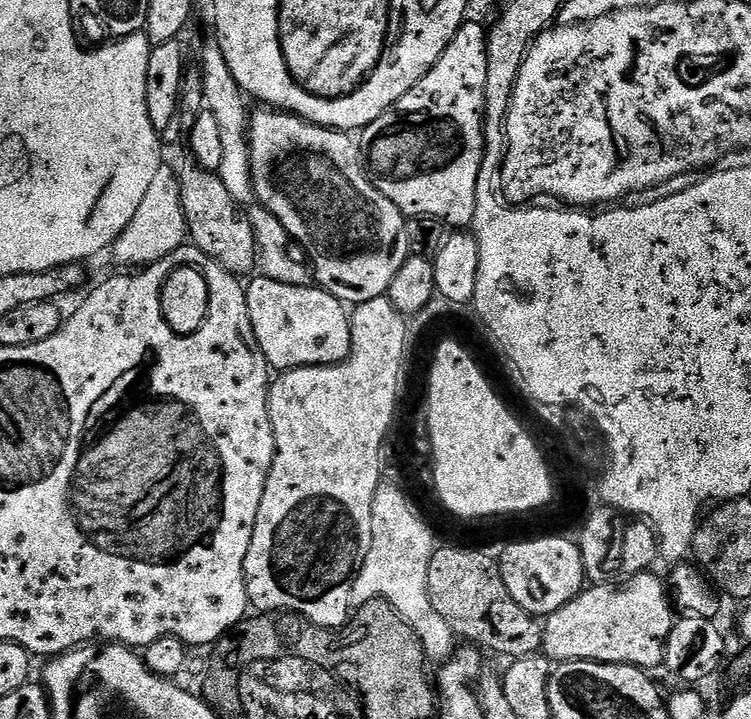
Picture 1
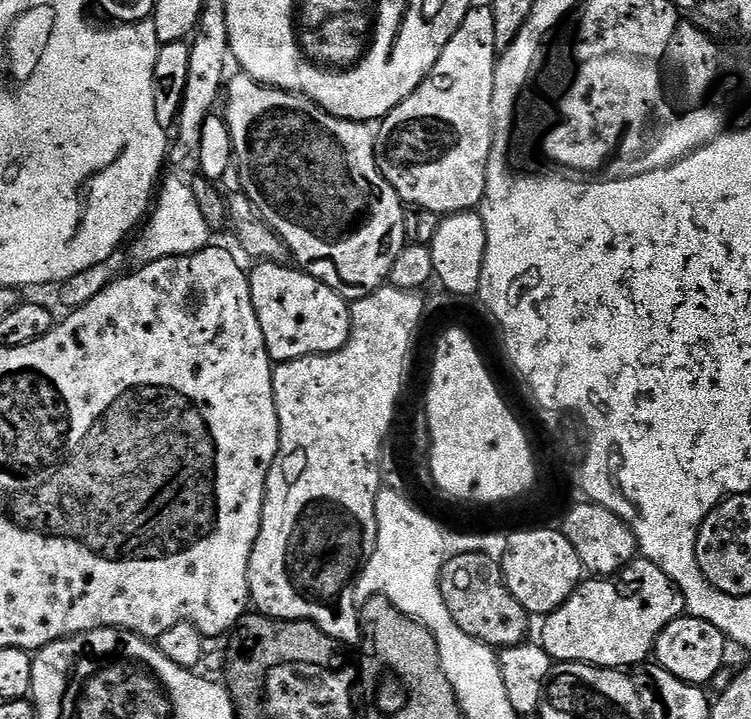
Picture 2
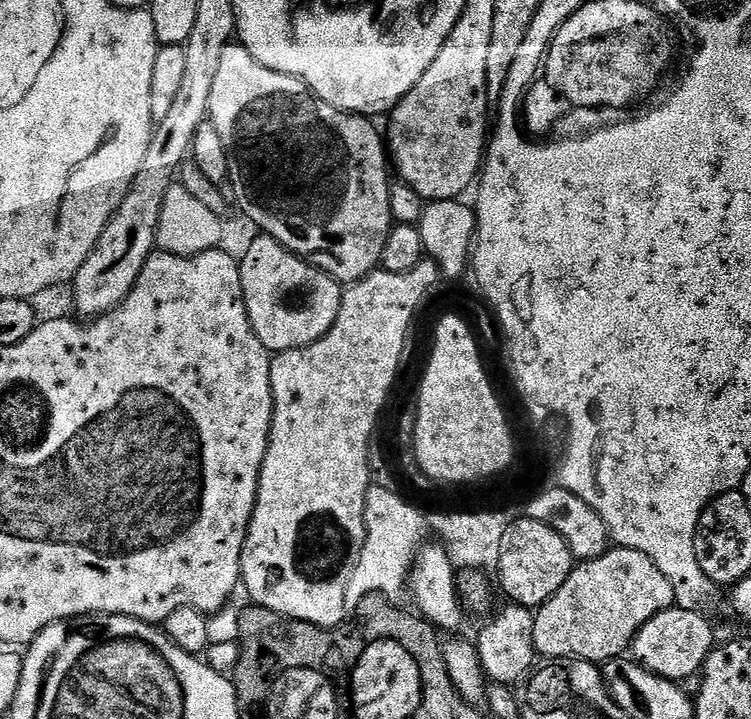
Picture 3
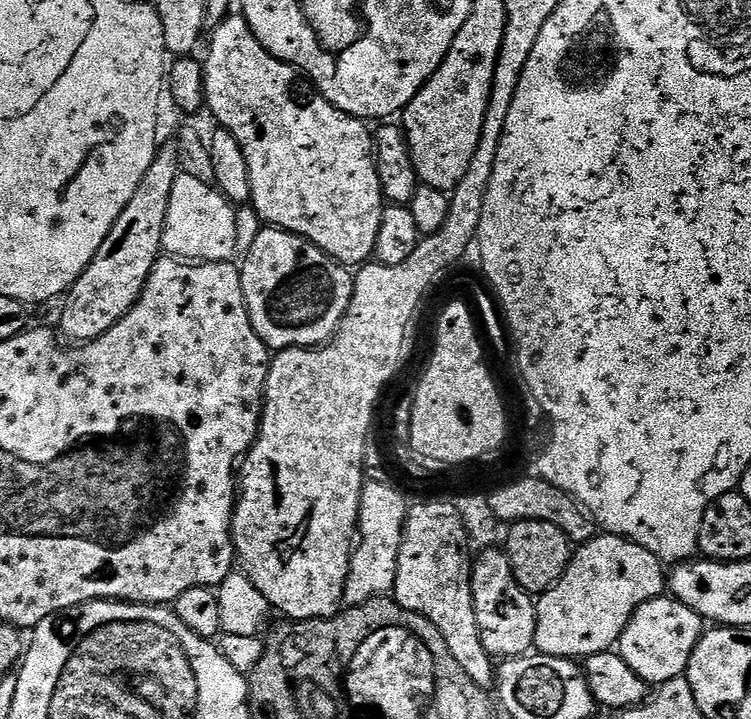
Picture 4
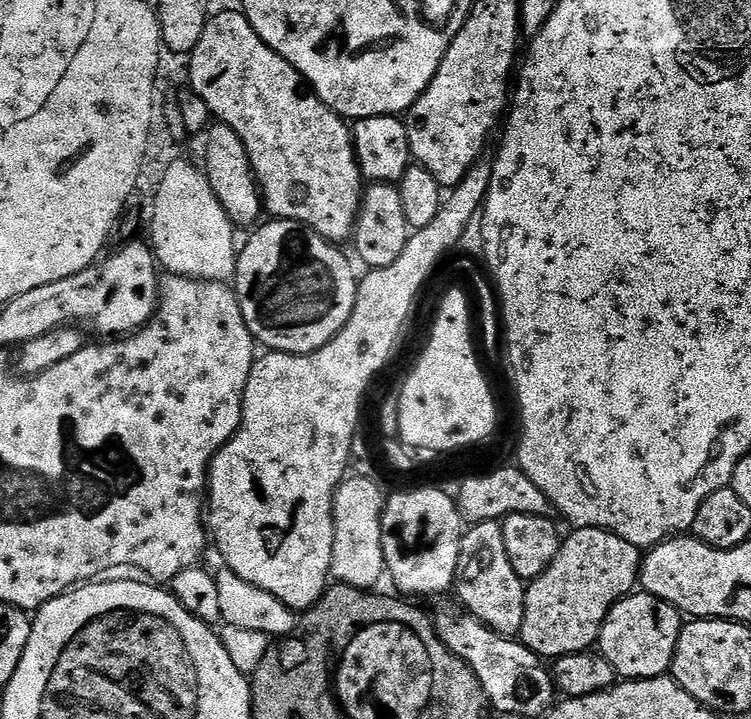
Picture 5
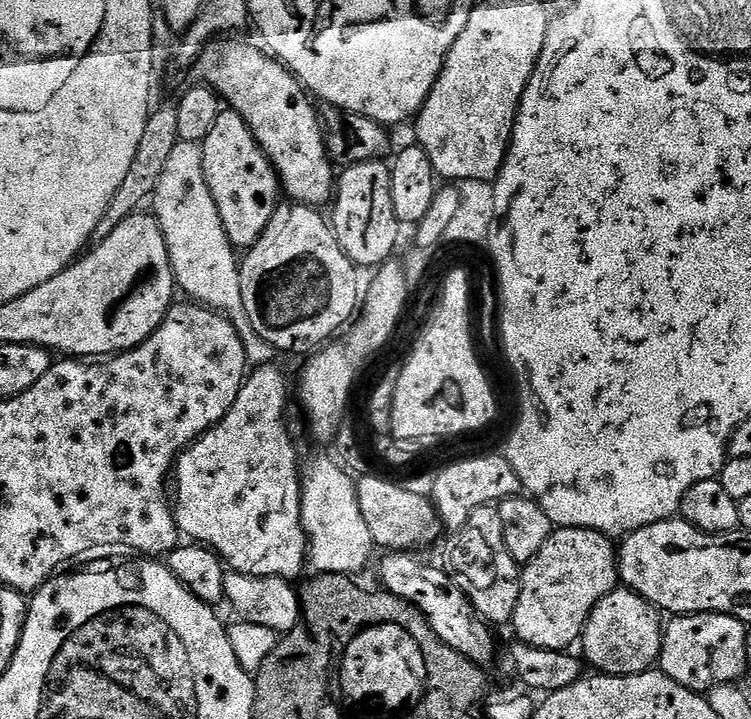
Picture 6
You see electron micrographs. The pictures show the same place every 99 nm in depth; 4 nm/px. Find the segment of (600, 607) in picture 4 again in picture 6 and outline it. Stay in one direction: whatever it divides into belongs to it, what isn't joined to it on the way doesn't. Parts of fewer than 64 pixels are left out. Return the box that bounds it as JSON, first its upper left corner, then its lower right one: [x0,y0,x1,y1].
[511,528,618,652]

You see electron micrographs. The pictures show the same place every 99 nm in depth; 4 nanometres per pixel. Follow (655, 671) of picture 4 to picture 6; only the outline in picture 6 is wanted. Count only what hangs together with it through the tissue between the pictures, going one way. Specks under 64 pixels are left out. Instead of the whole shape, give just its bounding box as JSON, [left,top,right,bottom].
[582,586,665,676]

